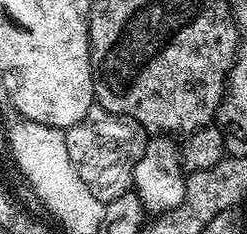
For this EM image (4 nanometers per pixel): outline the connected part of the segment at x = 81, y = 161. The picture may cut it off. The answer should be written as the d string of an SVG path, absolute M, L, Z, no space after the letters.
M91 115L86 117L80 123L71 125L69 129L65 130L65 134L66 142L68 143L68 159L72 159L72 167L76 171L76 175L80 175L84 187L88 187L88 191L92 191L92 195L96 195L98 201L107 203L114 201L118 196L122 196L132 189L134 168L142 157L144 137L141 137L143 134L140 132L137 124L131 123L121 116L101 116Z

